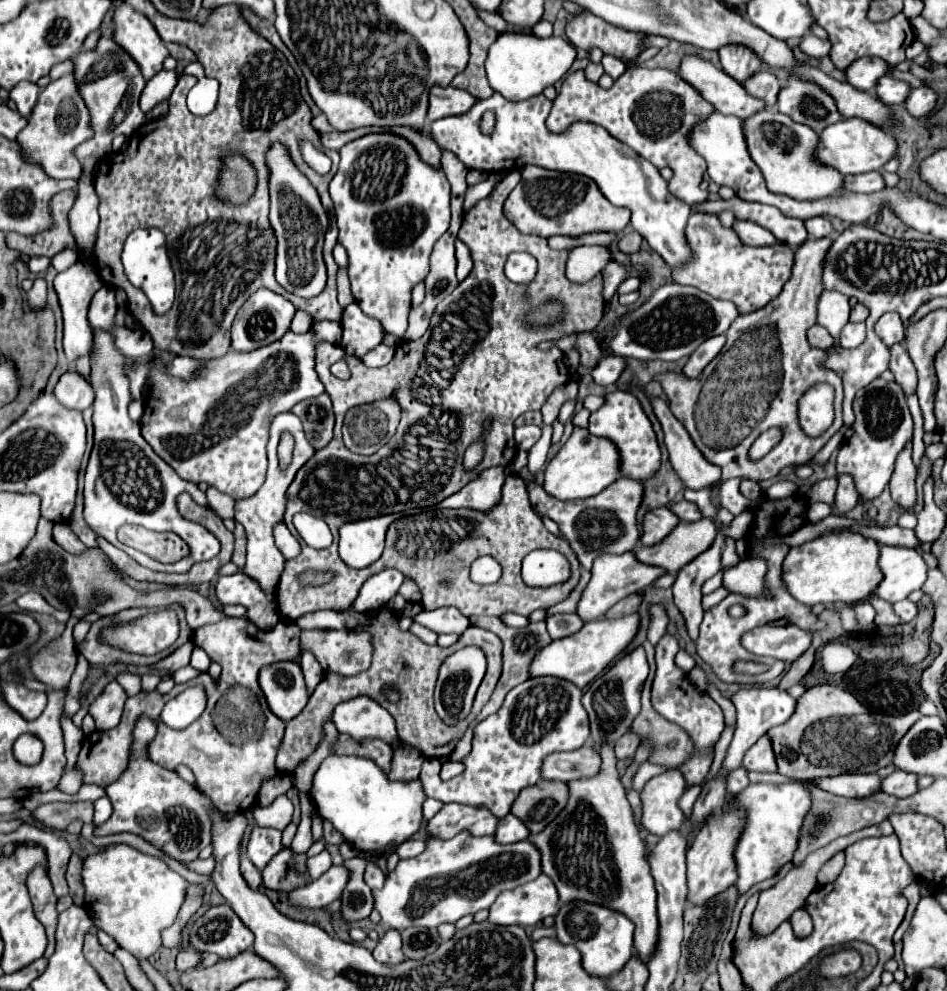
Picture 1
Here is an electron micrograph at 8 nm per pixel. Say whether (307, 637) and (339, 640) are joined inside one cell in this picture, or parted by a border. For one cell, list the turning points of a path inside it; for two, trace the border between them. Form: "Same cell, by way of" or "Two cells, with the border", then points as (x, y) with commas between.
Same cell, by way of (319, 647), (331, 642)

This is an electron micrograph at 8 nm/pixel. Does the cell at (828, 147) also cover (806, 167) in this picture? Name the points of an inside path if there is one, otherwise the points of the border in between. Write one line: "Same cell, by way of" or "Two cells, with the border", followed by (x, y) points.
Two cells, with the border (819, 134), (818, 144), (816, 144), (816, 149), (814, 150), (816, 162), (832, 167), (832, 170), (837, 170), (844, 176)

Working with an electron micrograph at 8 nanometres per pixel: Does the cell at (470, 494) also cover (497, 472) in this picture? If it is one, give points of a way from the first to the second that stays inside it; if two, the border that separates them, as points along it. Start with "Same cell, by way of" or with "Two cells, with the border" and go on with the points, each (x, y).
Same cell, by way of (487, 487)

